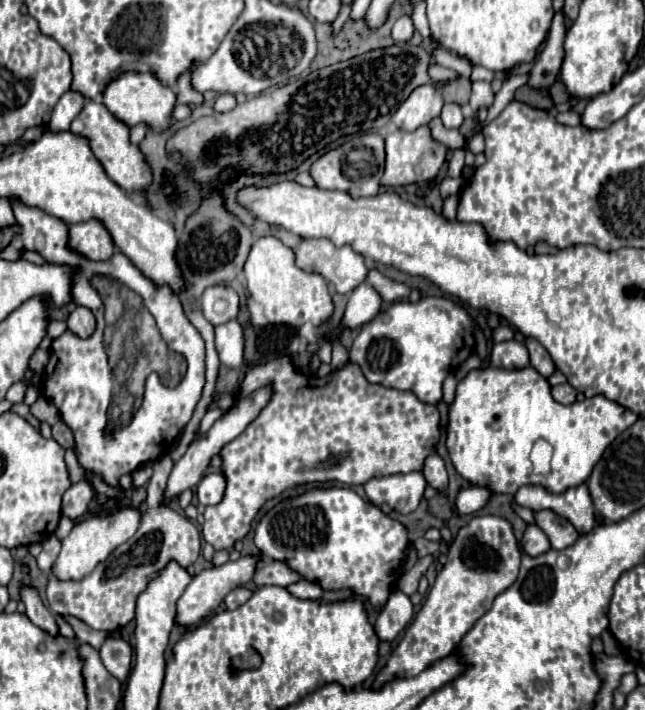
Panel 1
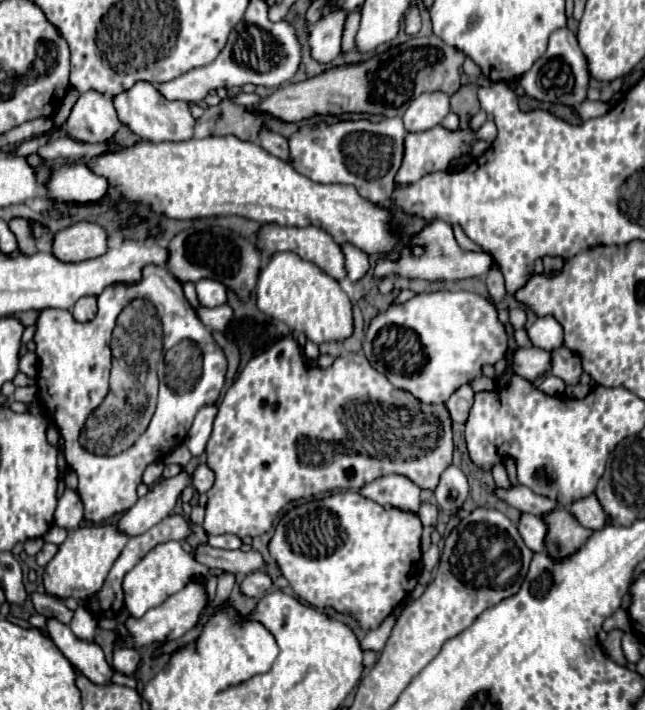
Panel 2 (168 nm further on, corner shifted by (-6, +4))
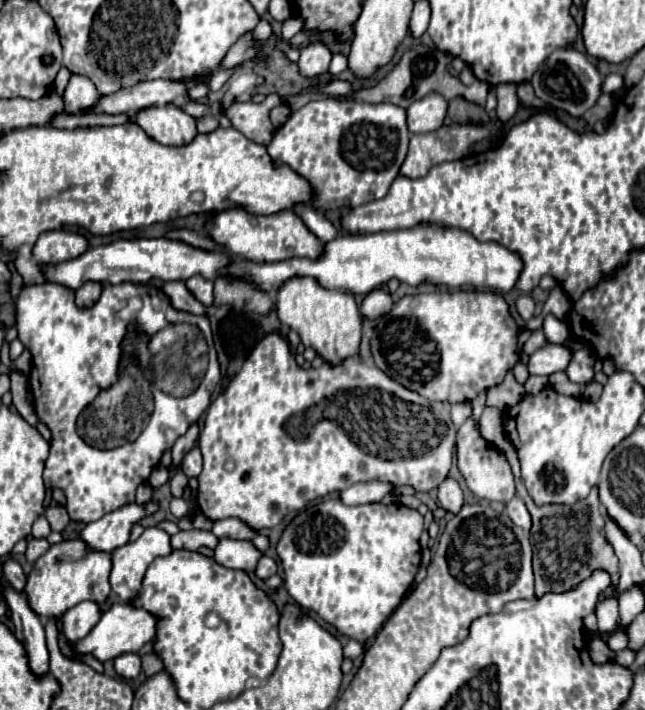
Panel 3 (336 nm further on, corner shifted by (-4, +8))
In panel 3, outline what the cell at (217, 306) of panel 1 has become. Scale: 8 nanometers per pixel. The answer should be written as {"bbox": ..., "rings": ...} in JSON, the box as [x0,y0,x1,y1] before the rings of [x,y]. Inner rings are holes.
{"bbox":[186,274,214,306],"rings":[[[196,274],[190,280],[186,280],[186,286],[190,288],[190,292],[206,306],[210,306],[214,302],[214,282]]]}

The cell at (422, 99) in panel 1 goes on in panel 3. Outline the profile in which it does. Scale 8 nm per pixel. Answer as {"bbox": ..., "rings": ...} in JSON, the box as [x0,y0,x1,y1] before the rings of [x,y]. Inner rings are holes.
{"bbox":[408,92,448,134],"rings":[[[430,92],[428,96],[412,102],[410,108],[408,108],[408,128],[410,128],[410,132],[420,134],[420,132],[438,130],[444,122],[446,108],[448,108],[448,102],[436,92]]]}

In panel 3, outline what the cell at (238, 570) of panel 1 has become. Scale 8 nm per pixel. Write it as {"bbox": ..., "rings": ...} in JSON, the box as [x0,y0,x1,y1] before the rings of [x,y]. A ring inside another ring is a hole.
{"bbox":[74,604,160,662],"rings":[[[114,604],[108,612],[102,614],[102,618],[94,626],[94,630],[74,646],[74,650],[80,654],[90,652],[100,662],[112,660],[124,652],[140,652],[146,644],[150,644],[156,638],[158,622],[160,622],[160,618],[144,608],[136,608],[134,604]]]}

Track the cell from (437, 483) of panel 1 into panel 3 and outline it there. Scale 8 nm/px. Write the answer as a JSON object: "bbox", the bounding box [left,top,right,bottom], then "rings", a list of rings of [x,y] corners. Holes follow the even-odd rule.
{"bbox":[438,476,462,514],"rings":[[[448,476],[440,486],[438,486],[438,502],[442,504],[444,510],[458,514],[462,508],[462,488],[460,484]]]}

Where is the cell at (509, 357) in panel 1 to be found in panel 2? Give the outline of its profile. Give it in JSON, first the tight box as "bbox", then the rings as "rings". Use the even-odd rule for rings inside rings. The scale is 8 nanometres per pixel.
{"bbox":[514,348,550,382],"rings":[[[518,348],[514,352],[514,372],[530,382],[550,372],[550,352],[542,348]]]}

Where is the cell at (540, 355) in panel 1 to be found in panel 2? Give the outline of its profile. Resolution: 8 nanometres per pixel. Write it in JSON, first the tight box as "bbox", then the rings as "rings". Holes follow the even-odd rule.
{"bbox":[550,348,582,386],"rings":[[[558,348],[552,352],[552,370],[550,374],[562,378],[566,384],[576,386],[582,376],[582,360],[576,352],[570,352],[568,348]]]}

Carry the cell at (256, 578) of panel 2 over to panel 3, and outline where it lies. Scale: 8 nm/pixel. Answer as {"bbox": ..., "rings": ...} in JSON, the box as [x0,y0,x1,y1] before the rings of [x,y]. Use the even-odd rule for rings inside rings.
{"bbox":[256,556,276,580],"rings":[[[262,556],[258,560],[258,564],[256,564],[256,578],[266,580],[266,578],[270,578],[274,574],[276,574],[276,562],[272,558],[268,558],[268,556]]]}

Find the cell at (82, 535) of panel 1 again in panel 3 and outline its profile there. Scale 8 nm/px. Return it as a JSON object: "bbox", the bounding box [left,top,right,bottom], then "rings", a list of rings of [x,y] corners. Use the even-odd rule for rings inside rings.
{"bbox":[28,538,112,616],"rings":[[[80,538],[54,544],[44,556],[40,556],[40,560],[34,562],[34,568],[28,574],[28,604],[40,616],[60,616],[68,608],[84,600],[102,604],[110,594],[110,570],[112,554],[94,550]]]}

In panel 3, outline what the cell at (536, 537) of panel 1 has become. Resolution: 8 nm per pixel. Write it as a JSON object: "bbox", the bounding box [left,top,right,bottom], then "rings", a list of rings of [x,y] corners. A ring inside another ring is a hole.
{"bbox":[506,496,532,534],"rings":[[[514,496],[514,498],[506,504],[506,514],[508,514],[510,520],[512,520],[516,526],[520,526],[526,534],[530,532],[530,528],[532,528],[532,518],[530,518],[530,512],[528,512],[528,508],[526,508],[526,504],[522,502],[520,496]]]}

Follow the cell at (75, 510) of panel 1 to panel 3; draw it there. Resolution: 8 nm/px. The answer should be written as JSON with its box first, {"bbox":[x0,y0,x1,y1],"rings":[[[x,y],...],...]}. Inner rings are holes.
{"bbox":[46,506,70,532],"rings":[[[50,506],[46,510],[46,518],[50,522],[50,528],[56,530],[56,532],[62,532],[68,526],[68,522],[70,522],[70,516],[68,516],[64,506]]]}

